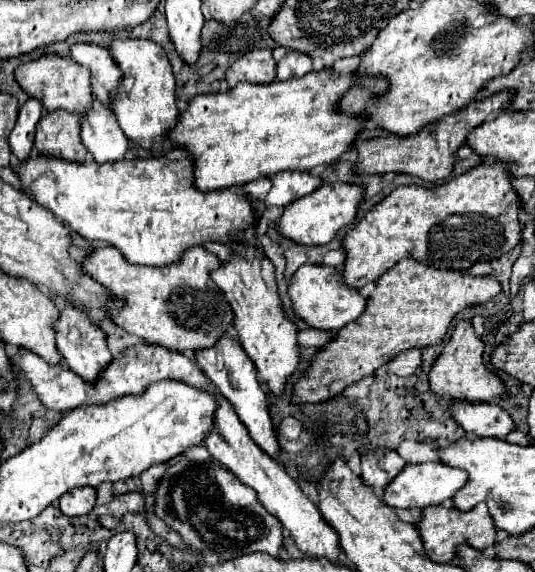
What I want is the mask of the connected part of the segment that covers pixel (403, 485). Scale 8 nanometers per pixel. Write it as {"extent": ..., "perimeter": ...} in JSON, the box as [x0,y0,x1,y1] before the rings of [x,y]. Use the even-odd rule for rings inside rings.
{"extent":[384,462,466,508],"perimeter":[[[424,462],[424,464],[406,464],[404,470],[388,484],[384,490],[384,502],[394,508],[428,508],[434,504],[442,504],[446,498],[454,498],[460,486],[466,484],[466,472],[446,466],[442,462]]]}

